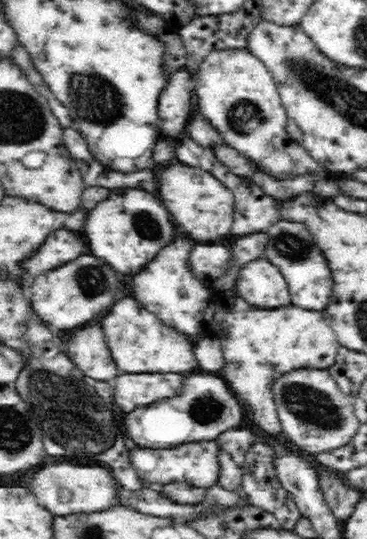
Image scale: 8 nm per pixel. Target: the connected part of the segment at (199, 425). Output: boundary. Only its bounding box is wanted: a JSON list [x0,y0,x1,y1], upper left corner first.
[122,374,243,449]

